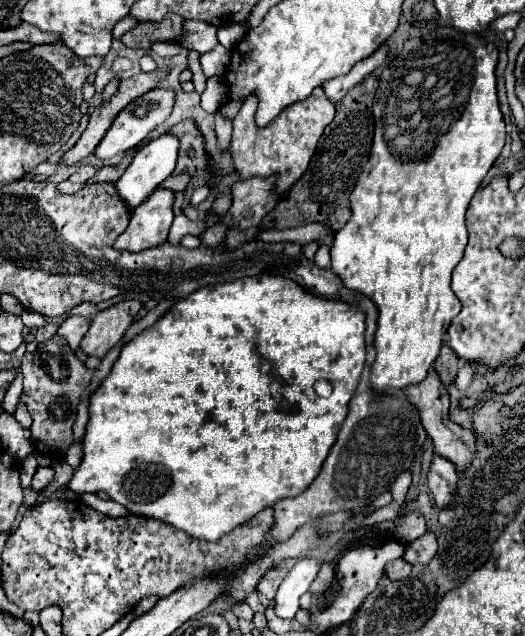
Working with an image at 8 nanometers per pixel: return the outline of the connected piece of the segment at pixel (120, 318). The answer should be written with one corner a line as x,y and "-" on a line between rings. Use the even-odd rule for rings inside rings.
123,300
107,310
97,312
91,318
91,326
81,340
81,350
89,356
103,358
123,338
139,308
139,300

